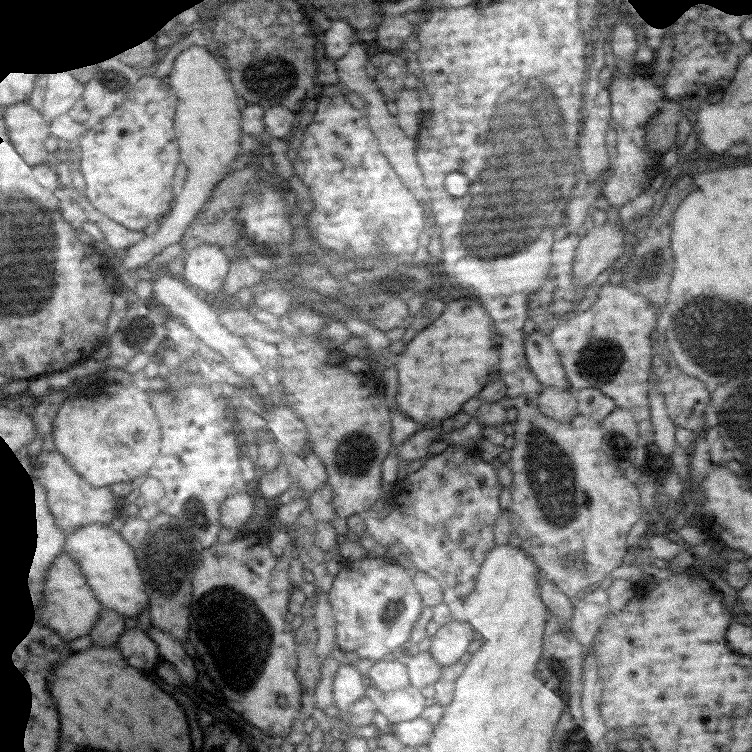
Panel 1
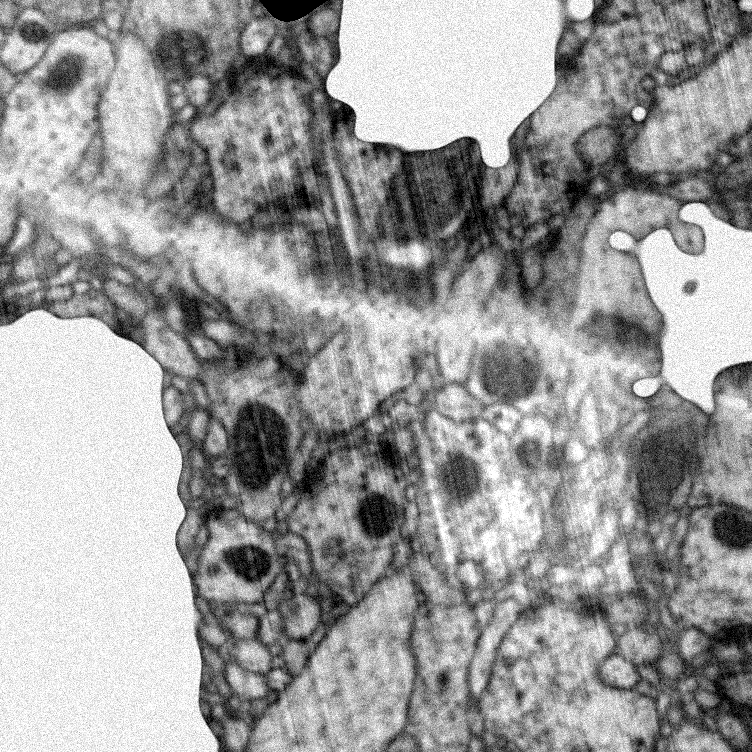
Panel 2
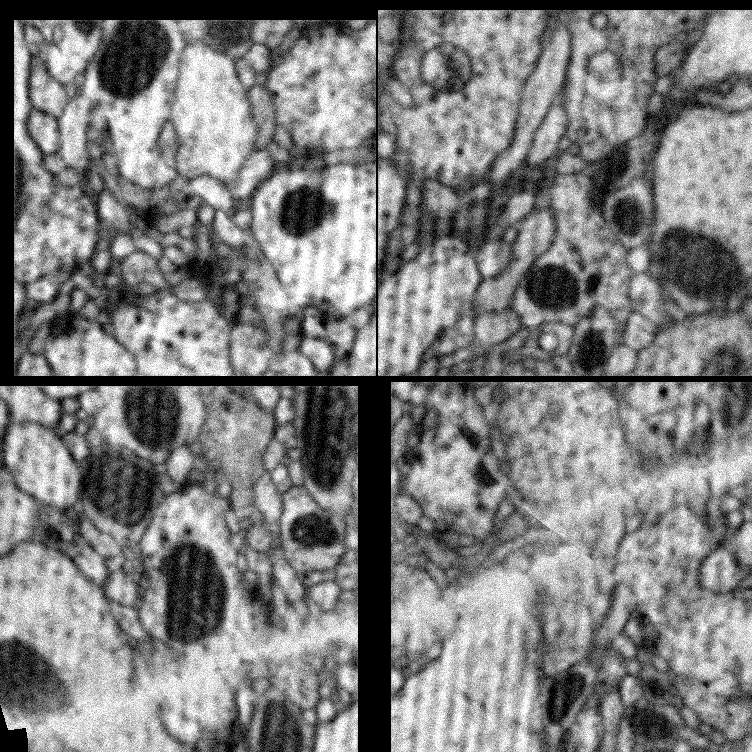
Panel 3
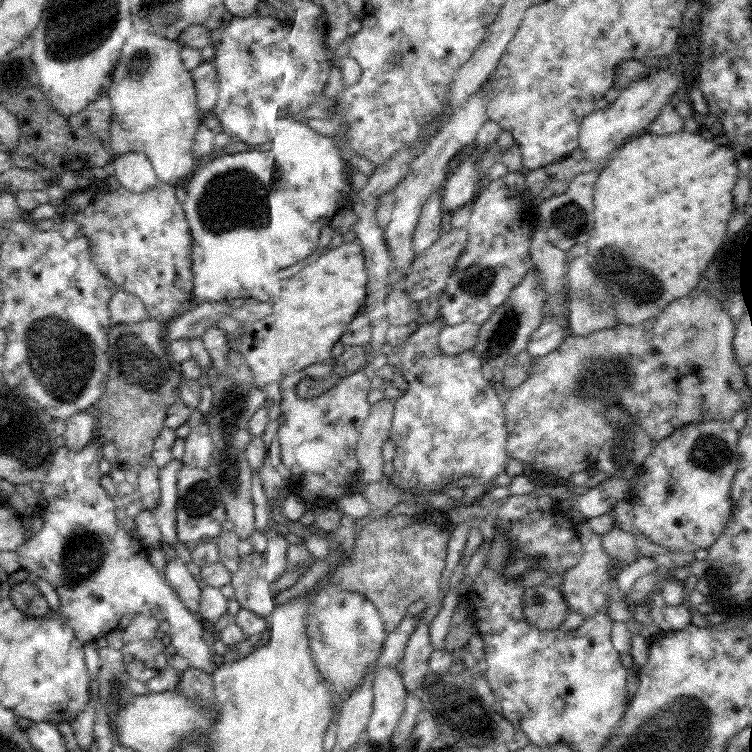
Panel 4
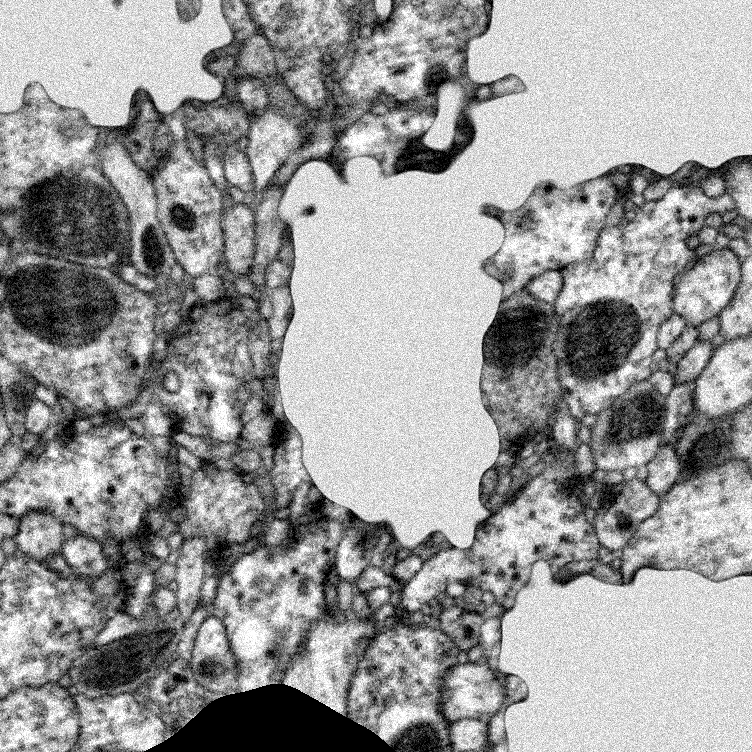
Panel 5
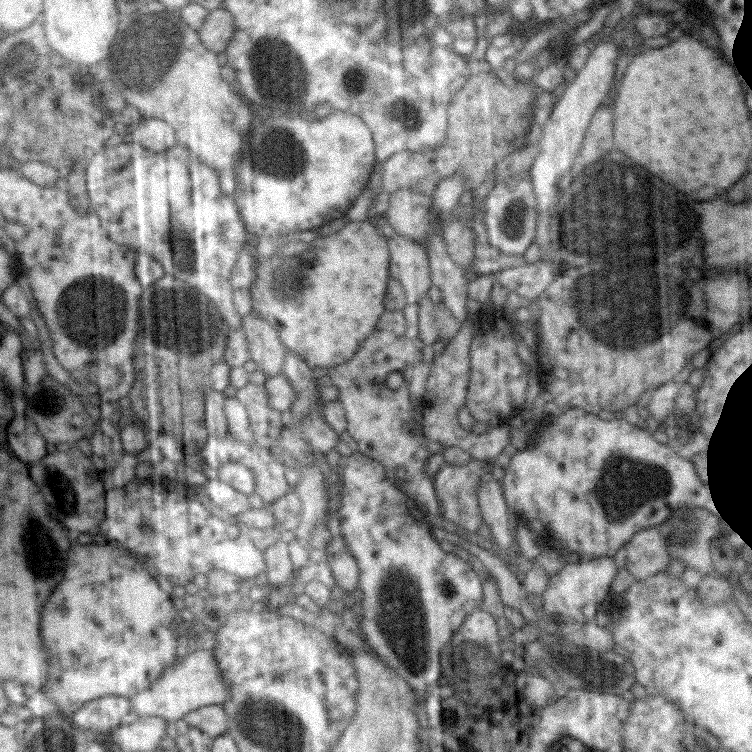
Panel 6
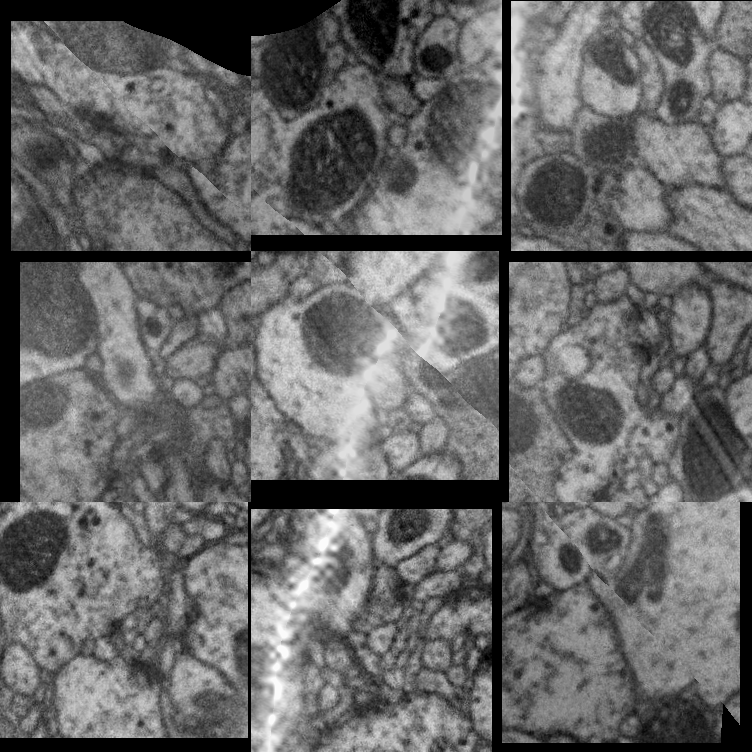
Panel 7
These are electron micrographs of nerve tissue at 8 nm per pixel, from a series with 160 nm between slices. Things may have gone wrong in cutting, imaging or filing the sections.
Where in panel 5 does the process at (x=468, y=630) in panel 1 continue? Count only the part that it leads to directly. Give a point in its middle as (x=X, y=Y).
(x=354, y=553)

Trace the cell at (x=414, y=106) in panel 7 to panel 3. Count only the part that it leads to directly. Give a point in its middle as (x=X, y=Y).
(x=260, y=97)

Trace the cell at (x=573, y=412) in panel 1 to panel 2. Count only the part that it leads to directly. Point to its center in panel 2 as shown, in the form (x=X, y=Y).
(x=455, y=402)

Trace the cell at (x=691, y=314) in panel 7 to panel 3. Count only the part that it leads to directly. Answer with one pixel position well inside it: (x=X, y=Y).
(x=100, y=371)

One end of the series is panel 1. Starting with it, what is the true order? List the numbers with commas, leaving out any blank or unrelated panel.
1, 2, 3, 4, 5, 6, 7

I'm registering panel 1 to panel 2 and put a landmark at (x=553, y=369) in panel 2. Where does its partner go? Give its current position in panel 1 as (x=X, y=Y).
(x=636, y=354)

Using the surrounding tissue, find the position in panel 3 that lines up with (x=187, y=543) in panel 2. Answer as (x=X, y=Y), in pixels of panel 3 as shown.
(x=265, y=521)

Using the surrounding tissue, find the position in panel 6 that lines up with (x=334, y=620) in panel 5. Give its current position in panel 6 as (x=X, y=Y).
(x=355, y=610)

